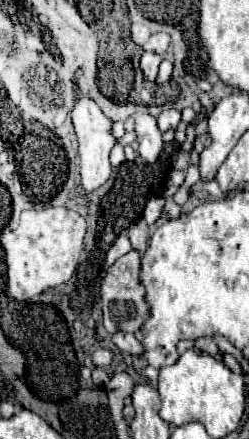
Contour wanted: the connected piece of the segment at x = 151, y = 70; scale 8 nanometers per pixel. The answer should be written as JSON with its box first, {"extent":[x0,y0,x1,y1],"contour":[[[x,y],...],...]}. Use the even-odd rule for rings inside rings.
{"extent":[141,52,161,80],"contour":[[[143,52],[143,54],[141,54],[141,70],[143,70],[143,74],[145,74],[149,80],[155,80],[155,78],[157,78],[159,64],[161,64],[159,54],[155,54],[155,52]]]}

